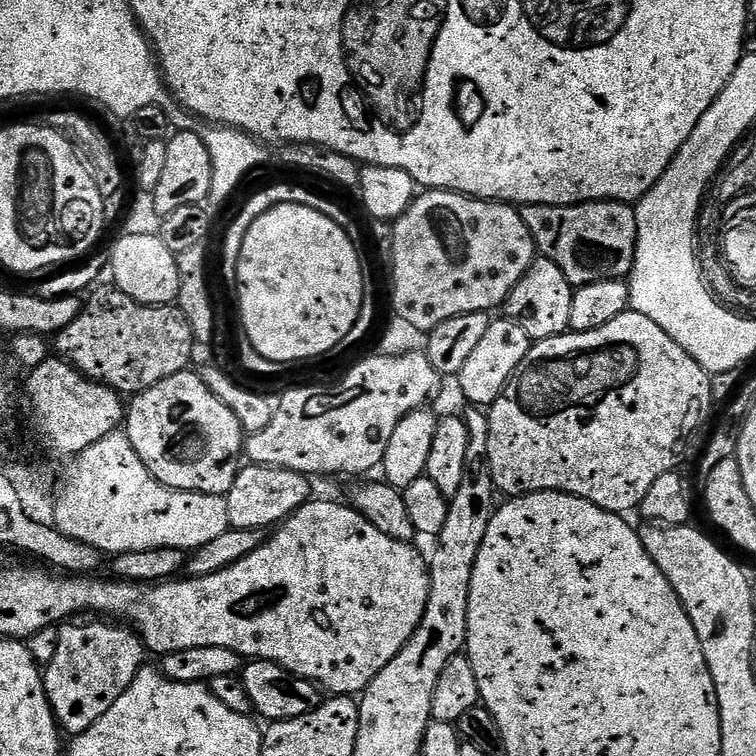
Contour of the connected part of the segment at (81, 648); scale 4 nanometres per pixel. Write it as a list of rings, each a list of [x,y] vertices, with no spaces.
[[[68,622],[60,628],[54,662],[46,665],[42,672],[44,689],[57,725],[72,738],[94,726],[94,722],[122,698],[146,664],[144,641],[131,627],[120,622],[76,623],[80,622]]]

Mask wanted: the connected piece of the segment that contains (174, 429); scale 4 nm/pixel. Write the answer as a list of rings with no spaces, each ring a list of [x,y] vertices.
[[[192,370],[179,372],[144,392],[135,393],[131,400],[126,408],[126,434],[153,478],[174,490],[227,497],[242,467],[246,433],[234,410],[212,393],[200,375]]]

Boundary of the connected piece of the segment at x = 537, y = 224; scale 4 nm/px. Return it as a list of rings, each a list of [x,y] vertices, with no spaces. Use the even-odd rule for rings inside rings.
[[[590,200],[587,204],[525,204],[519,209],[520,217],[526,222],[526,226],[532,235],[532,241],[536,243],[536,251],[541,257],[550,262],[554,262],[554,266],[558,266],[558,270],[562,270],[562,274],[566,274],[566,278],[571,282],[573,289],[581,288],[592,282],[606,282],[607,280],[624,280],[631,277],[632,267],[636,261],[636,239],[638,238],[638,226],[636,225],[636,210],[631,203],[621,202],[618,200]]]

